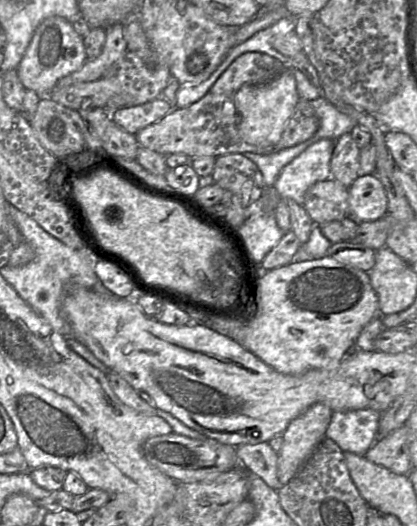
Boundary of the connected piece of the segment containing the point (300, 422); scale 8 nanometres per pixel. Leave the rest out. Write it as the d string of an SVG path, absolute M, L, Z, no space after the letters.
M315 403L300 416L293 419L282 433L283 445L278 452L278 479L282 485L293 479L317 446L326 438L326 431L333 411L324 403Z

